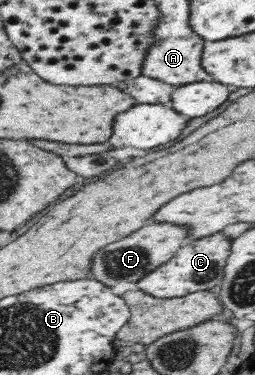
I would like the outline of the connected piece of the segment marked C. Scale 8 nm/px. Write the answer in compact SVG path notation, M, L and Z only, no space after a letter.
M223 233L190 239L175 252L169 261L137 281L137 289L155 299L185 297L189 293L213 289L223 281L224 267L230 254L229 245L231 243L225 239Z

